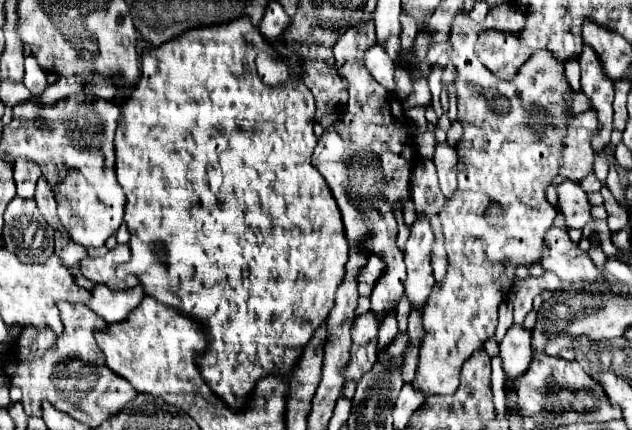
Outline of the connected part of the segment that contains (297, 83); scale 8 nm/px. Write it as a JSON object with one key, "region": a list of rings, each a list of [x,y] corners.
{"region":[[[241,17],[223,25],[189,29],[159,47],[143,49],[141,75],[135,85],[127,87],[129,97],[125,97],[125,101],[119,103],[121,117],[115,135],[115,173],[117,183],[127,195],[123,219],[131,233],[131,259],[123,265],[123,271],[125,275],[135,275],[143,283],[143,289],[149,297],[155,297],[159,303],[169,305],[185,315],[193,315],[197,321],[209,327],[209,347],[205,349],[203,357],[199,357],[201,375],[211,387],[211,391],[233,409],[239,409],[243,401],[247,401],[247,397],[253,393],[257,379],[267,377],[269,373],[289,373],[293,369],[295,361],[301,357],[307,341],[311,339],[311,333],[315,333],[315,329],[327,319],[333,307],[335,291],[343,281],[345,263],[349,255],[349,245],[343,233],[343,221],[335,199],[331,197],[331,189],[327,189],[323,175],[311,165],[313,147],[317,145],[317,137],[313,133],[313,95],[307,89],[307,85],[297,77],[289,77],[283,85],[277,87],[265,85],[255,69],[257,51],[275,51],[275,47],[267,43],[267,39],[259,33],[259,29],[251,23],[249,17]]]}

